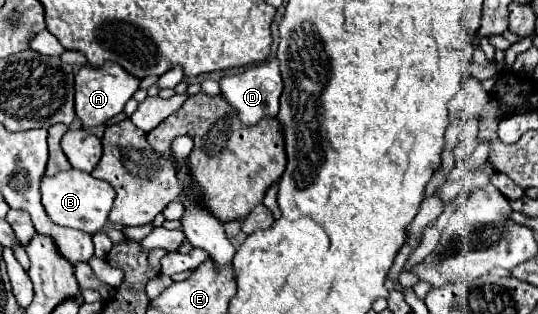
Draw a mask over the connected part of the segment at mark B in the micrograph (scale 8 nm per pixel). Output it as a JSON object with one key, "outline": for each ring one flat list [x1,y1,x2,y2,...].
{"outline":[[71,168,67,172,59,172,51,178,43,178,41,196,43,196,45,212,55,224,95,234,107,222,107,214,109,214,113,200,115,200,115,190,107,182,97,180,87,172]]}

